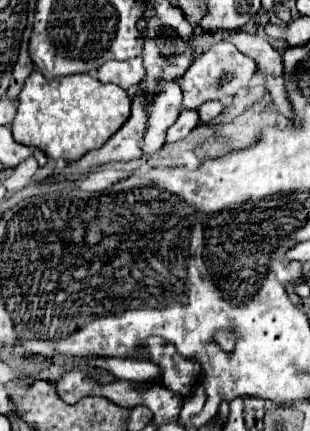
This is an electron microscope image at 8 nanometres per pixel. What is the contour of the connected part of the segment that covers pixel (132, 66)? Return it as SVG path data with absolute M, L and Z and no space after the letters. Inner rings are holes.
M142 55L130 61L108 61L106 65L102 65L102 69L98 69L98 79L102 83L114 83L122 89L140 85L144 75L146 69L142 69Z

